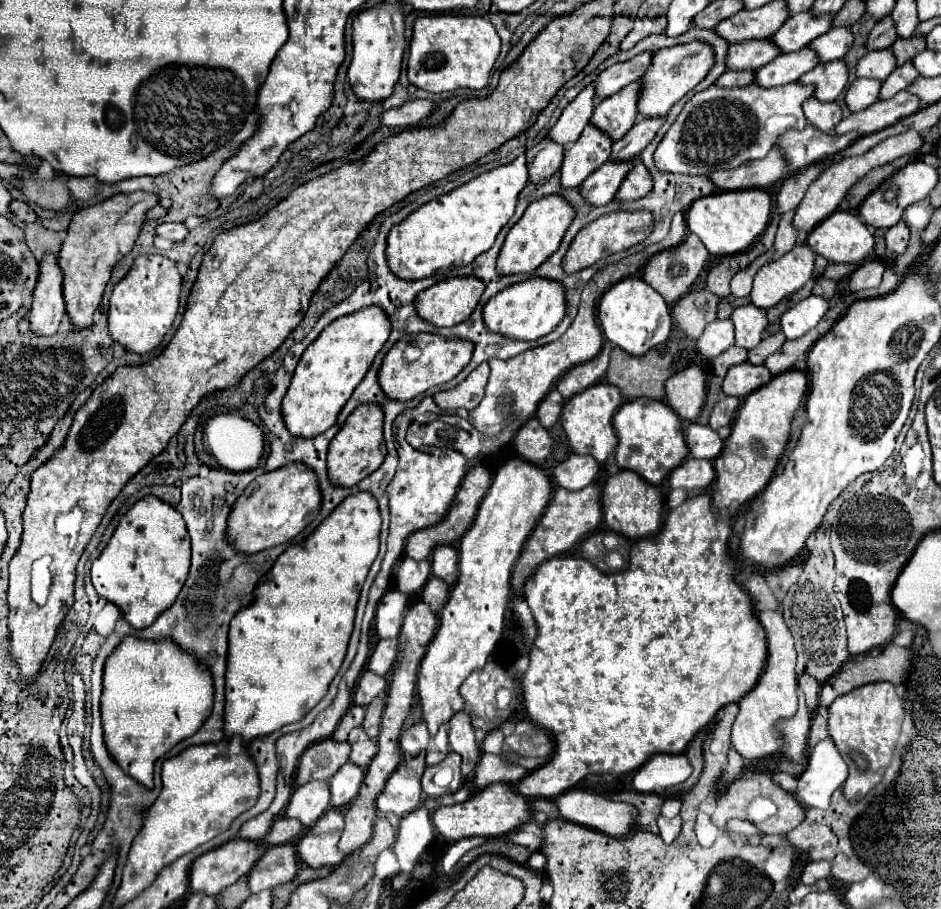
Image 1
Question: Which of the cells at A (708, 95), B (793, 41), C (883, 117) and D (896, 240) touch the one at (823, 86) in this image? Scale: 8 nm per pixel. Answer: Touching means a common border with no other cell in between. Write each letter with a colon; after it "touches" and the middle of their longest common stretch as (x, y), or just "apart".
A: touches (808, 84)
B: apart
C: apart
D: apart

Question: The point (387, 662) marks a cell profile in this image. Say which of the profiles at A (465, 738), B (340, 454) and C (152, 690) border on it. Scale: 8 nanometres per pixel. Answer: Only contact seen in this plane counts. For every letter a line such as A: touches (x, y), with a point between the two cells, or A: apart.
A: apart
B: apart
C: apart

